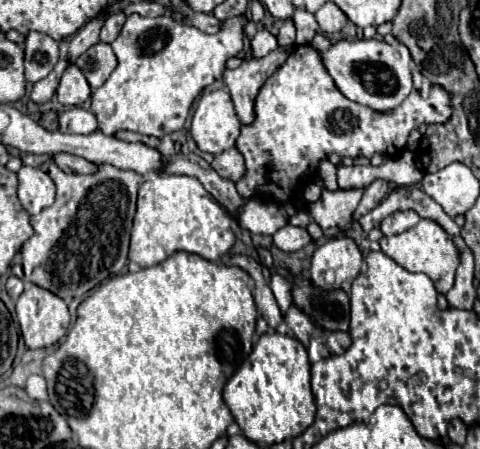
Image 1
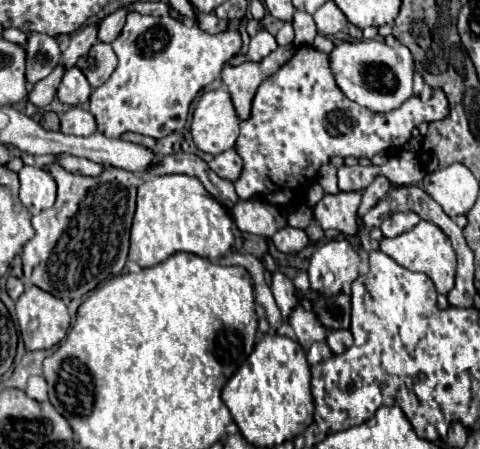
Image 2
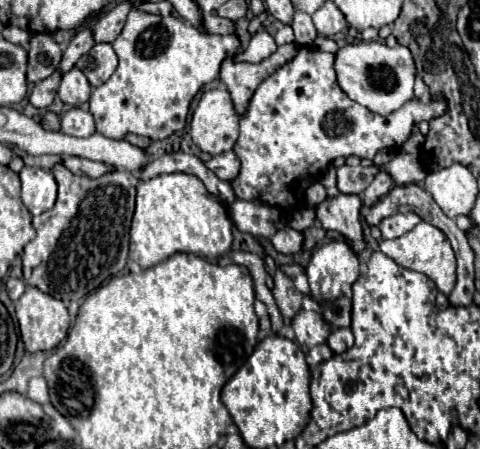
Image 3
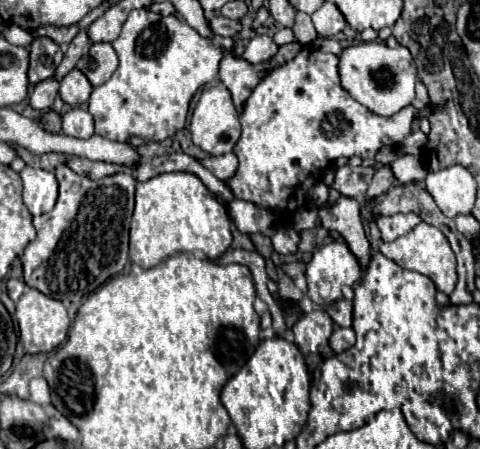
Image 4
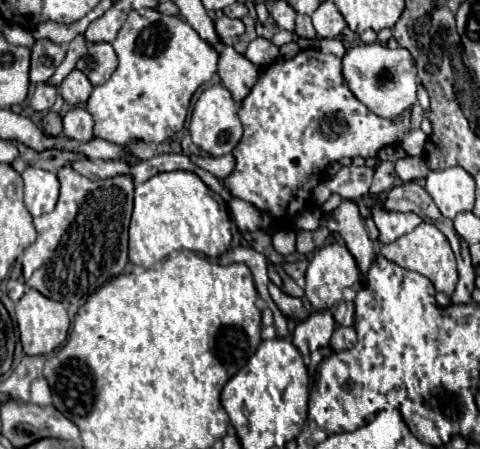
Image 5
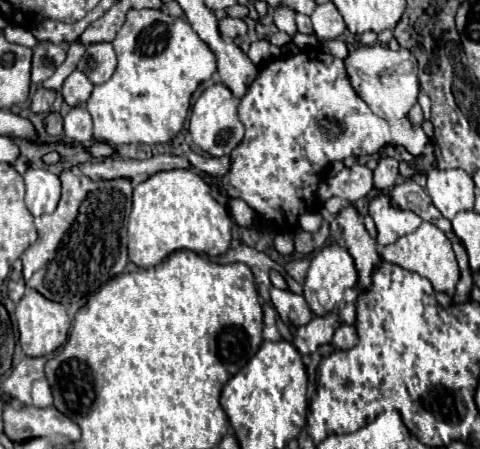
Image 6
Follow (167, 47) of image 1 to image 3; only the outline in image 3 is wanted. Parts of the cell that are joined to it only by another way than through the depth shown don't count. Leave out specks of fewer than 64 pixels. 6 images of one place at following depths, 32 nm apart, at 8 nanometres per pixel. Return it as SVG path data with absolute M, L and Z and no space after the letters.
M134 8L112 46L120 64L110 80L94 88L90 96L96 132L114 140L130 132L164 140L184 129L192 98L204 84L218 78L220 64L238 52L240 40L234 32L212 36L180 18L144 14Z

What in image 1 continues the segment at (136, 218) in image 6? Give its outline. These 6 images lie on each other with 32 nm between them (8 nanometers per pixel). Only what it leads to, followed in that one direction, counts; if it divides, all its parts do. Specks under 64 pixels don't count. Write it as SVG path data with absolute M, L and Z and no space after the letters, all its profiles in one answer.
M162 174L146 180L138 192L138 210L130 232L130 262L140 268L156 266L178 250L194 252L206 260L218 262L234 244L230 214L216 202L204 186L190 176Z

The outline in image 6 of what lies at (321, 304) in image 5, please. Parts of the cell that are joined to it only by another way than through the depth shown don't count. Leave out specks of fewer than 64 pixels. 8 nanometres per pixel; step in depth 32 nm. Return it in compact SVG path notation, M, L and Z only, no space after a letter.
M326 246L322 248L310 262L308 274L306 274L306 282L304 282L304 298L310 306L310 310L318 316L324 316L326 312L334 310L336 304L342 302L344 298L344 290L346 288L354 288L358 282L358 270L354 266L354 258L350 256L350 252L342 246Z

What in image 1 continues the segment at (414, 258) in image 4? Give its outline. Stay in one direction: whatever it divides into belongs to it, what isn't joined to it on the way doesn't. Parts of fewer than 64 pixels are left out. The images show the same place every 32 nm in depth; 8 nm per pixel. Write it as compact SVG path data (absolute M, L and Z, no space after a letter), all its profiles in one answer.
M422 218L414 228L394 234L394 236L384 236L380 240L380 248L386 256L390 256L396 264L400 264L408 272L424 272L436 286L440 294L446 294L452 284L454 284L454 274L460 264L460 252L452 242L452 236L434 220Z

